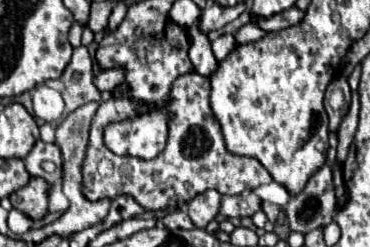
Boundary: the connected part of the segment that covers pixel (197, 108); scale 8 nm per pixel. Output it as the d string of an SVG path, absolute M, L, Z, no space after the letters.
M191 71L177 77L169 91L169 101L165 109L173 115L167 123L169 137L163 153L151 161L139 161L133 157L119 157L105 147L103 133L109 123L121 123L137 115L145 115L157 107L157 103L119 97L109 99L99 105L93 123L91 135L85 151L85 163L81 165L81 193L89 201L97 199L115 199L119 195L131 195L145 211L163 211L177 209L179 203L189 203L199 193L215 189L221 195L241 195L247 189L257 189L259 185L271 183L267 169L253 157L237 157L225 149L221 127L209 107L209 79Z

